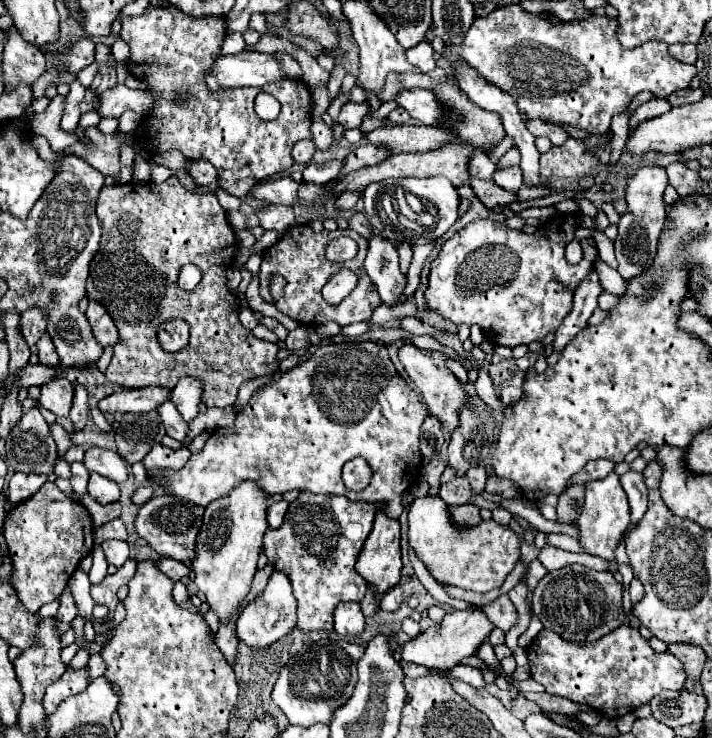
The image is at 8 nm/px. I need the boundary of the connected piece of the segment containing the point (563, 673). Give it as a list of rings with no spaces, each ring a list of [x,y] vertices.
[[[625,625],[593,643],[569,643],[557,633],[543,629],[529,645],[527,657],[533,679],[537,679],[547,693],[567,697],[577,703],[587,703],[611,719],[633,713],[639,705],[649,703],[663,689],[679,691],[685,685],[681,661],[669,651],[653,651],[635,627]]]

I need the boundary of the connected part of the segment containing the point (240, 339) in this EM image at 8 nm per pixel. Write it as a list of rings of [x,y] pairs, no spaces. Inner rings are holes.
[[[173,175],[169,177],[165,183],[157,185],[157,183],[139,183],[139,181],[129,181],[125,185],[111,185],[111,187],[103,187],[101,193],[99,193],[99,199],[97,199],[97,217],[101,219],[103,223],[103,237],[101,237],[101,249],[99,253],[93,257],[91,261],[91,273],[87,277],[87,297],[89,299],[95,299],[99,301],[107,313],[111,315],[111,319],[115,321],[117,329],[119,329],[119,343],[115,345],[113,349],[113,359],[107,367],[107,379],[115,385],[121,385],[121,387],[127,387],[127,389],[137,389],[137,387],[147,387],[147,385],[161,385],[161,387],[167,387],[167,389],[173,389],[177,385],[177,381],[181,377],[195,377],[195,379],[201,379],[203,381],[203,403],[207,407],[231,407],[237,399],[237,391],[239,387],[249,381],[249,379],[255,379],[255,377],[271,377],[277,373],[279,369],[279,361],[277,361],[277,351],[279,347],[275,343],[269,343],[269,341],[263,341],[263,339],[257,339],[249,329],[245,329],[239,321],[239,313],[241,313],[241,307],[239,307],[239,297],[235,293],[229,291],[227,287],[227,269],[233,267],[235,263],[235,255],[237,255],[237,237],[235,237],[235,231],[233,227],[229,225],[227,221],[227,211],[219,205],[217,197],[213,193],[191,193],[187,191],[179,179]],[[187,263],[193,263],[201,269],[203,273],[203,279],[201,283],[195,287],[195,291],[183,291],[179,289],[177,285],[177,279],[179,279],[179,271],[183,265]],[[165,319],[185,319],[191,327],[191,337],[189,337],[189,343],[181,349],[181,351],[175,351],[175,353],[167,353],[159,347],[157,343],[157,327],[161,323],[165,323]]]

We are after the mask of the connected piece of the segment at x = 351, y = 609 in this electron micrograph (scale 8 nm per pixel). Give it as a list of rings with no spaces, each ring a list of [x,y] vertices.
[[[341,603],[335,609],[335,631],[343,637],[359,637],[365,629],[365,617],[359,603]]]

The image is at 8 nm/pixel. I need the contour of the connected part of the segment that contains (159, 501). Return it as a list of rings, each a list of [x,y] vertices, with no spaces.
[[[159,495],[149,499],[139,509],[135,529],[161,557],[171,557],[183,563],[191,563],[197,531],[201,529],[201,519],[203,519],[203,507],[197,507],[185,499],[177,499],[171,495]]]

